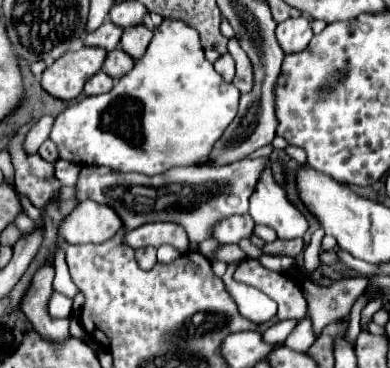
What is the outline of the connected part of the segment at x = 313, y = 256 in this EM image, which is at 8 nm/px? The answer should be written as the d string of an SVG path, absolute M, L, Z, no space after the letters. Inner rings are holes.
M316 231L316 233L312 235L310 245L304 249L304 273L302 273L302 277L306 277L306 273L314 273L314 271L318 269L318 265L320 265L318 253L320 253L322 237L324 237L324 233L322 233L322 231Z

